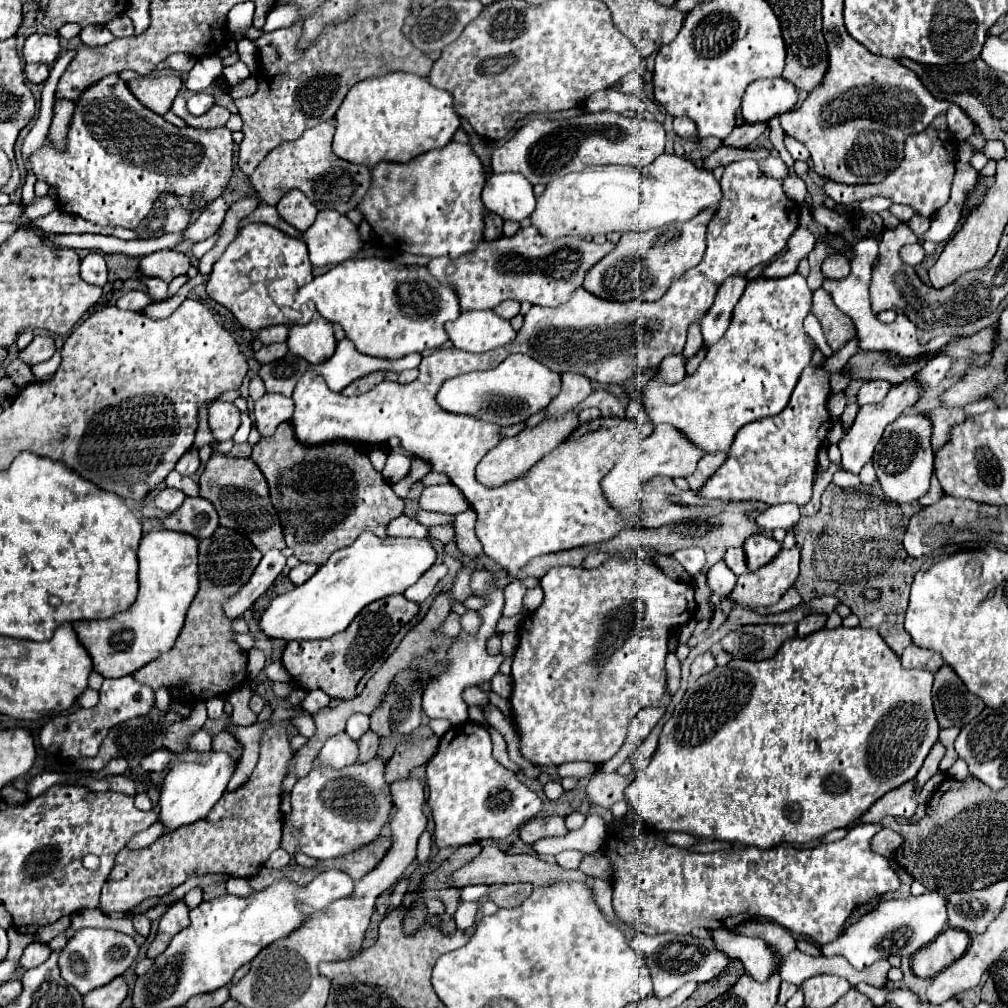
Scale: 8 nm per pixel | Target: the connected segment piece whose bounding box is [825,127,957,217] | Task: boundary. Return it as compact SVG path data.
M927 127L923 133L913 133L907 139L907 145L903 149L903 161L897 165L897 169L881 183L871 185L839 185L835 181L825 183L827 197L835 199L841 205L857 203L871 197L885 197L893 203L903 203L915 209L921 217L931 217L937 213L951 197L951 183L955 175L955 155L957 155L957 141L951 137L949 131L937 131L933 127Z

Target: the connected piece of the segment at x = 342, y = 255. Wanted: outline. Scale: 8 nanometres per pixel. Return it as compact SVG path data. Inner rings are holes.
M333 209L317 213L315 223L303 233L303 241L307 243L309 259L315 267L353 259L363 247L357 225L353 225L347 215L335 213Z

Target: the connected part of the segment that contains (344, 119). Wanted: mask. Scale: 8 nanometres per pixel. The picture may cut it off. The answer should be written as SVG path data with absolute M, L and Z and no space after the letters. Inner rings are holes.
M387 73L359 81L349 89L335 113L333 153L343 161L369 169L381 161L407 163L421 153L445 147L459 129L459 123L461 119L453 109L451 93L435 89L427 77Z

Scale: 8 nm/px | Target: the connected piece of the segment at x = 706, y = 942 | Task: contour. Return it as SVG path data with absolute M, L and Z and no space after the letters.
M637 933L629 943L637 953L643 953L643 959L647 961L651 979L653 979L653 995L663 999L677 991L687 981L711 981L717 977L729 963L729 957L723 955L713 947L711 939L697 939L693 935L675 935L675 933L663 933L663 935L643 935Z

